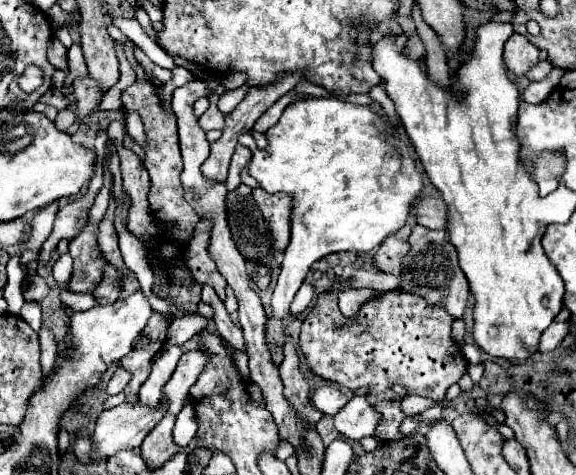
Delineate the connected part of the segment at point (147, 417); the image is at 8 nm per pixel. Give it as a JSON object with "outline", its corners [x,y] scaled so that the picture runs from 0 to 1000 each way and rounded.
{"outline":[[[280,840],[273,857],[259,857],[248,848],[210,848],[196,861],[186,861],[172,874],[168,882],[168,899],[161,912],[165,924],[165,954],[175,962],[193,962],[196,949],[210,949],[210,945],[234,945],[245,937],[245,928],[252,924],[252,916],[276,891],[276,882],[283,882],[286,865],[290,865],[290,848]]]}

